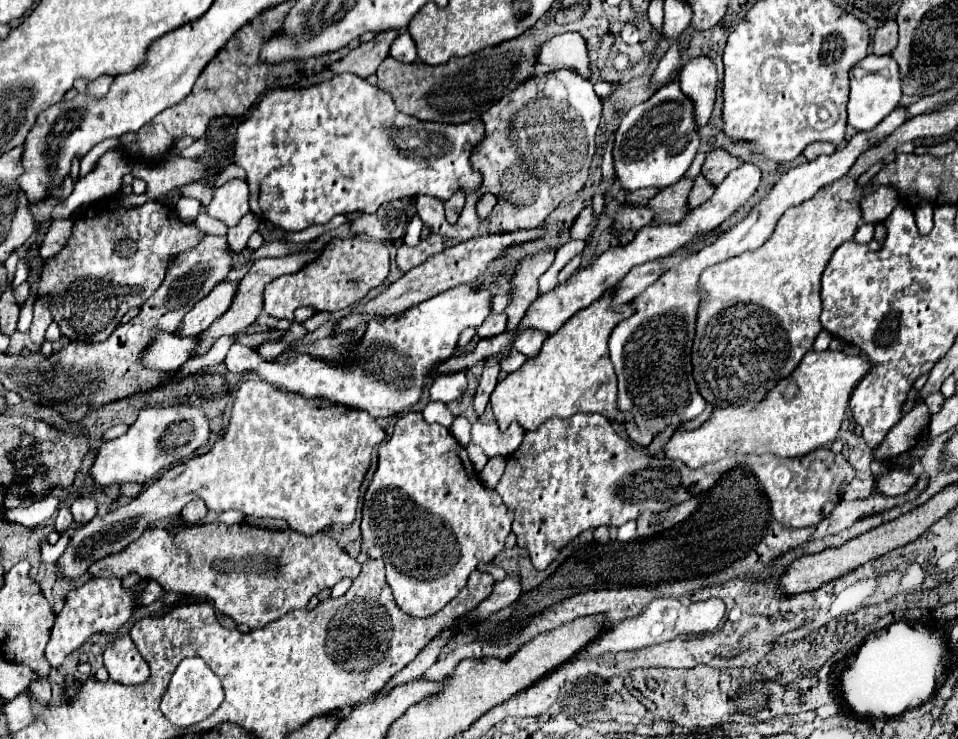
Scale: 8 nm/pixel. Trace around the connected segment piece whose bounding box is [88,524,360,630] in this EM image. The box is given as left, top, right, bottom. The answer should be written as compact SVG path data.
M248 524L192 526L176 532L150 528L122 552L106 556L88 568L90 576L126 578L136 572L142 580L156 580L166 592L206 598L250 630L264 628L292 610L306 608L308 600L342 578L356 578L360 564L350 558L330 534L300 536L290 528L284 532L262 530Z

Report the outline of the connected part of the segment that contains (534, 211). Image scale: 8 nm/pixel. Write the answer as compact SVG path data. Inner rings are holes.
M554 70L542 76L534 76L520 84L514 92L508 96L502 96L498 102L494 102L484 114L484 140L480 140L470 156L470 166L482 174L482 184L476 192L466 196L466 204L460 212L460 218L456 224L448 224L444 218L444 208L442 202L434 196L418 196L416 198L416 212L422 218L426 226L430 226L432 236L428 240L420 240L416 246L406 246L402 244L396 254L396 264L402 272L408 272L408 268L414 268L416 264L422 264L428 256L434 256L442 252L448 246L456 246L464 240L470 240L474 236L484 236L484 234L508 234L516 230L532 230L538 228L546 216L568 196L574 196L582 190L584 182L588 180L588 166L594 158L596 152L596 128L600 122L600 112L602 112L602 102L596 96L592 82L582 78L580 74L572 70ZM482 194L494 194L498 198L494 210L486 220L478 220L474 212L474 204L480 200Z

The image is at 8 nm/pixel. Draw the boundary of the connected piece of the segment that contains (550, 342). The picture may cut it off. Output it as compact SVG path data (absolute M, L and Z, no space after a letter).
M608 290L600 300L596 300L596 304L590 304L588 308L580 310L576 316L572 316L572 320L568 320L558 332L550 334L548 340L544 342L542 350L538 356L528 358L516 372L508 374L506 378L502 378L492 396L490 396L490 406L494 412L494 418L500 426L500 430L506 430L512 422L518 422L526 432L536 432L548 418L568 418L574 416L578 412L584 414L602 414L606 416L610 422L628 422L626 416L618 410L618 398L616 398L616 374L614 368L608 360L608 336L612 332L612 328L616 326L616 322L624 320L628 314L632 314L632 306L624 304L618 308L610 308L610 294L612 290Z

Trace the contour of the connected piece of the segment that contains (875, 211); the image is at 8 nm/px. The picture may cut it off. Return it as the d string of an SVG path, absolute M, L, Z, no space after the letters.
M878 188L874 194L868 194L862 202L862 222L864 224L878 224L884 222L884 218L898 206L898 194L892 188Z

